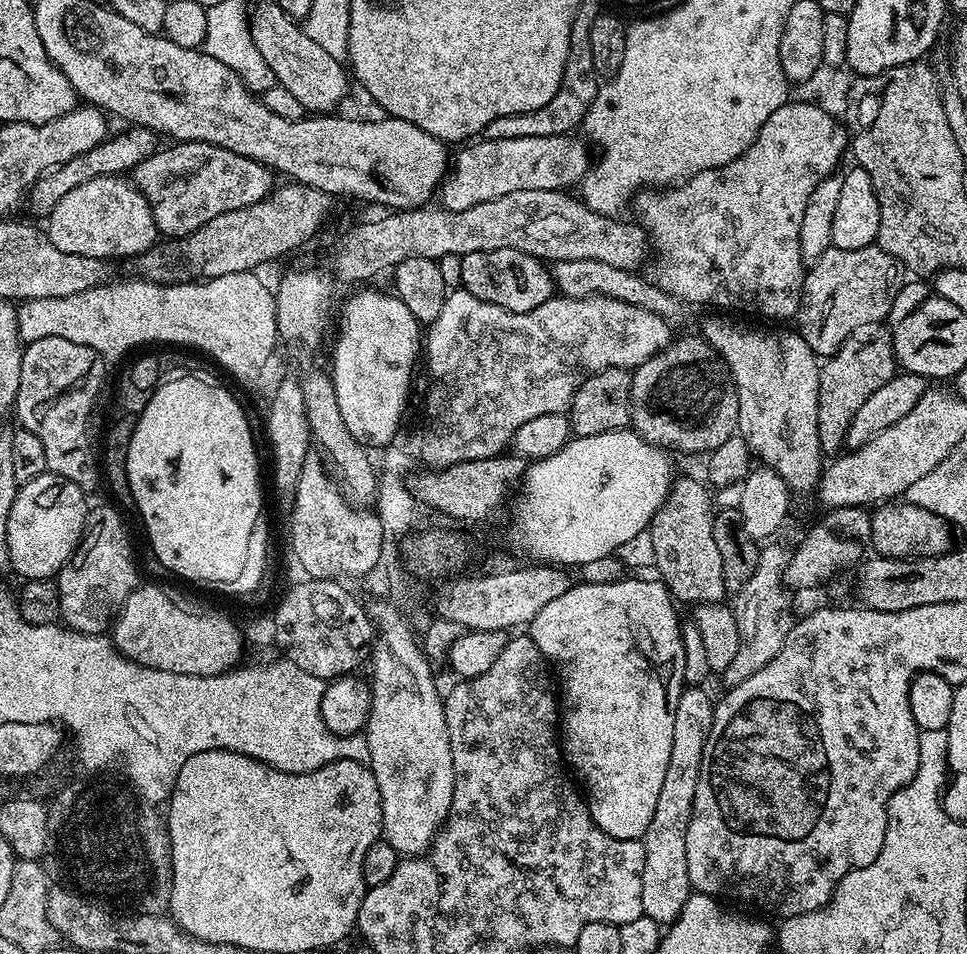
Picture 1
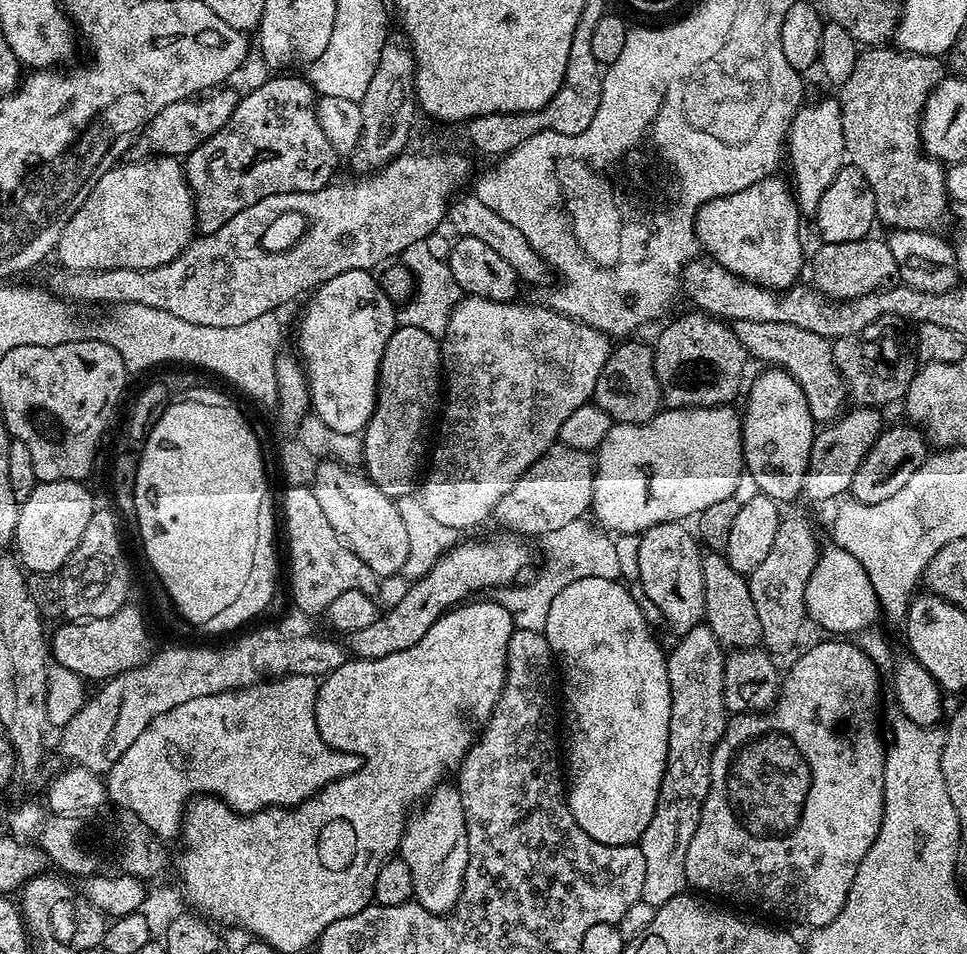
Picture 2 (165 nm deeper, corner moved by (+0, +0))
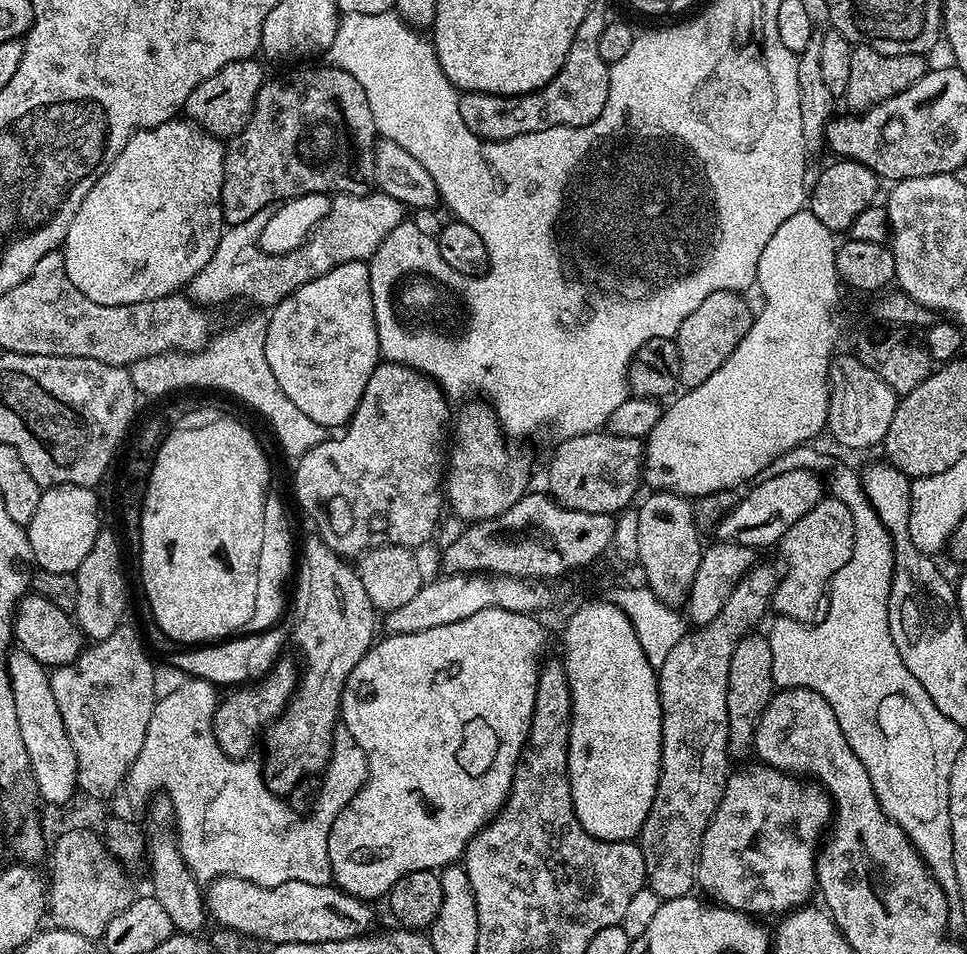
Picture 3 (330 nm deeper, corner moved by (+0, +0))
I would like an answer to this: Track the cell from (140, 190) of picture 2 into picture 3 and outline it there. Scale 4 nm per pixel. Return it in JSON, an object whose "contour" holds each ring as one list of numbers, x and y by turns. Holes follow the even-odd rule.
{"contour":[[177,118,168,120,165,124,159,124,153,128,144,128,141,132,136,132,126,146,122,146,122,154,114,158,110,170,90,186,90,194,82,198,82,206,78,206,78,214,70,222,70,230,66,234,62,251,66,262,66,274,70,274,70,282,90,298,90,302,98,302,102,306,122,306,123,304,133,304,143,300,153,300,179,293,210,262,214,250,218,246,220,236,226,227,224,215,222,214,222,182,224,181,224,149,225,145,217,137,211,136,209,132,198,127,187,118]]}

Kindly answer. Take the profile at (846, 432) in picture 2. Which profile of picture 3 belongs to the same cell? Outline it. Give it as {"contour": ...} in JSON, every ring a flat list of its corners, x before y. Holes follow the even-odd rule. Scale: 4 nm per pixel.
{"contour":[[807,468,765,475,759,482,753,483,747,489,749,492,745,491,732,510,720,519,714,529,715,535,720,535,717,537,721,541,741,544,753,550,768,548,771,544,772,547,779,545,786,530,790,530,790,526,794,526,802,514,821,500,820,480,816,476,819,475]]}

